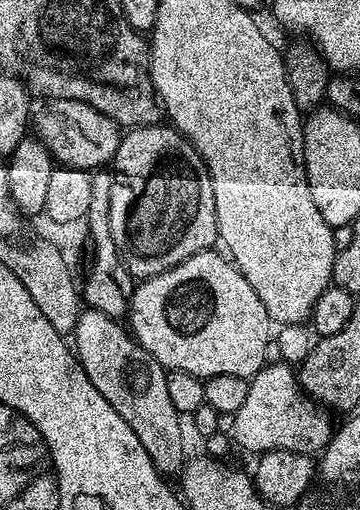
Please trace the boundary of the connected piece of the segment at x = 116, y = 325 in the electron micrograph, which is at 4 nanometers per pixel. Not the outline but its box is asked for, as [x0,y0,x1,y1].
[72,309,184,476]

